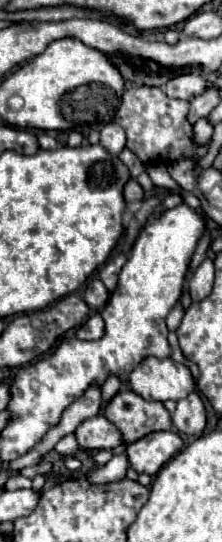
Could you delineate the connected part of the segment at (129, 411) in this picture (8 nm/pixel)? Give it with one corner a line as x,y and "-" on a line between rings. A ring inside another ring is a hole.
122,387
102,409
102,415
118,427
124,443
134,443
152,431
172,429
170,413
158,401
146,401

